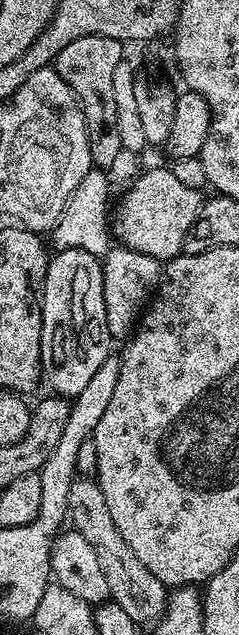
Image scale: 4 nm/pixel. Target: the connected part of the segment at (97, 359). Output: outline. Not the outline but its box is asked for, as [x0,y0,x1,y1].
[42,249,112,398]

